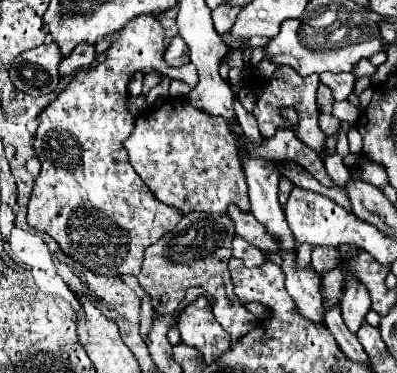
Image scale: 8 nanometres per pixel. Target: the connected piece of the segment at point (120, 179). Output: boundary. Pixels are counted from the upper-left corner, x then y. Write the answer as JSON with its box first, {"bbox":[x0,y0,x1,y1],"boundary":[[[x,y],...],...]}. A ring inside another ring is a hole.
{"bbox":[27,16,198,276],"boundary":[[[137,16],[121,32],[115,34],[107,50],[107,60],[103,64],[79,70],[73,80],[59,92],[59,96],[41,112],[41,124],[35,134],[35,154],[41,160],[41,172],[35,180],[27,204],[27,224],[37,232],[49,234],[65,254],[69,254],[75,262],[83,262],[83,266],[95,274],[137,276],[145,248],[157,242],[165,232],[171,232],[183,216],[183,212],[177,212],[177,208],[155,200],[153,192],[149,192],[145,182],[131,168],[127,152],[123,148],[123,140],[129,138],[135,124],[135,116],[129,112],[129,108],[125,108],[129,100],[127,84],[135,72],[151,68],[171,79],[181,80],[191,88],[198,83],[197,69],[193,63],[180,67],[165,64],[163,36],[163,26],[155,16]]]}

